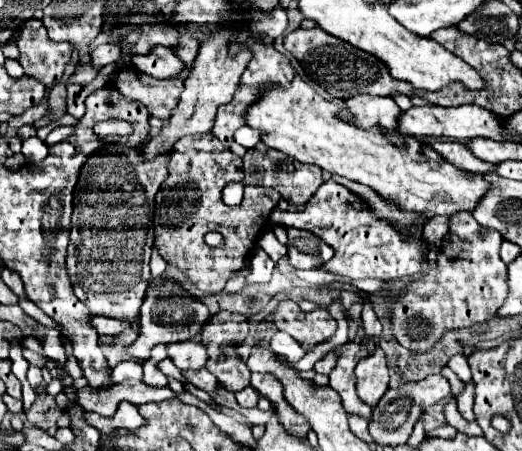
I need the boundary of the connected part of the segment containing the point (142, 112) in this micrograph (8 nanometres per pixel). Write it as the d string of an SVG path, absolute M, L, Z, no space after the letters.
M107 87L107 89L93 91L85 99L85 115L79 121L79 125L93 127L95 123L105 119L131 121L137 132L126 138L114 136L112 139L112 143L117 144L121 150L123 146L139 147L149 139L149 131L151 131L149 117L151 115L143 103L137 103L135 99L127 99L117 89Z

